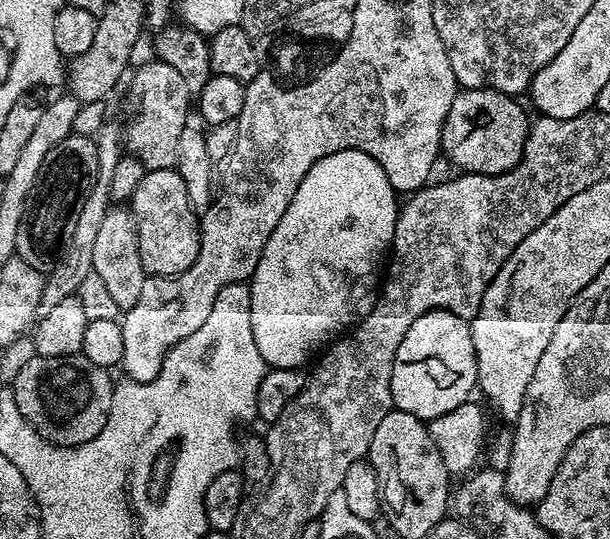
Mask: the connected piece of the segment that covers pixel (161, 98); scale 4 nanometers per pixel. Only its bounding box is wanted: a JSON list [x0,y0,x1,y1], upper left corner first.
[126,58,190,169]

